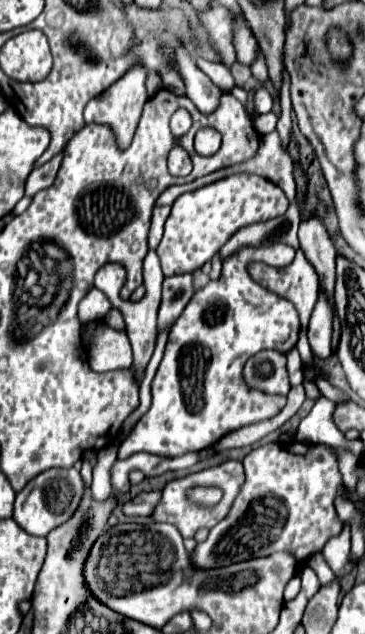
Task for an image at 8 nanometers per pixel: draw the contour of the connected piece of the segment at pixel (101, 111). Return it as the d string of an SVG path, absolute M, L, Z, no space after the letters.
M136 66L136 68L128 70L108 90L104 90L100 96L96 96L94 100L90 100L88 106L86 106L86 110L84 110L84 120L86 122L98 122L98 124L106 124L106 126L112 128L120 150L126 150L126 146L130 146L130 142L134 138L134 130L138 128L138 120L140 120L142 108L144 108L144 104L148 100L144 82L146 82L146 70L142 66Z

